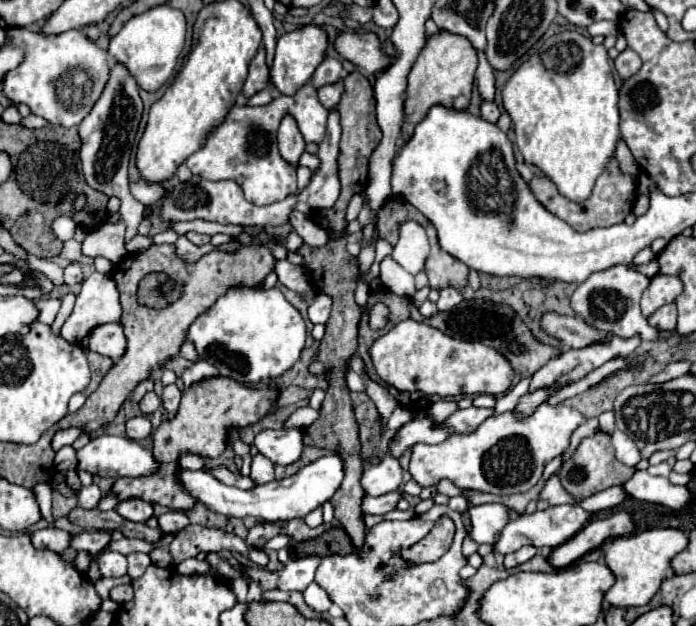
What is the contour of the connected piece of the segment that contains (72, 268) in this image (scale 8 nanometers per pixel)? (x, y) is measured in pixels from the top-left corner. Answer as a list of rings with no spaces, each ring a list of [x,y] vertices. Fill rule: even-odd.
[[[70,263],[70,265],[64,269],[64,281],[66,281],[66,285],[70,285],[70,287],[82,283],[82,271],[80,271],[80,265],[78,265],[78,263]]]

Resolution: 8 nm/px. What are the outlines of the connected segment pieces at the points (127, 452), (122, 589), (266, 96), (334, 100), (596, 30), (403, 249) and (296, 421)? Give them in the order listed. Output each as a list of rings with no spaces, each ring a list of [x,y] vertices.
[[[116,435],[94,437],[78,451],[78,469],[100,477],[140,477],[158,469],[150,449]]]
[[[118,585],[118,587],[114,587],[114,589],[110,591],[110,599],[116,601],[118,605],[130,601],[132,595],[134,595],[134,593],[132,593],[132,585]]]
[[[266,87],[266,89],[262,89],[262,91],[258,91],[256,95],[252,95],[250,99],[248,99],[248,105],[266,105],[266,103],[270,103],[272,101],[272,97],[274,97],[274,93],[272,93],[272,87]]]
[[[342,81],[334,85],[322,85],[318,87],[318,99],[326,109],[334,109],[342,97]]]
[[[596,21],[594,25],[586,27],[588,35],[620,35],[620,27],[614,21]]]
[[[414,221],[404,223],[400,227],[400,239],[394,245],[392,259],[398,261],[408,273],[416,275],[424,269],[428,253],[430,253],[430,245],[428,245],[426,231]]]
[[[300,407],[292,413],[290,417],[290,425],[298,427],[298,429],[306,429],[308,425],[312,425],[318,419],[318,411],[312,407]]]

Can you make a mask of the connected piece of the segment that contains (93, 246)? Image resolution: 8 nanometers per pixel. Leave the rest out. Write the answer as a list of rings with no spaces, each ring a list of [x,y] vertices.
[[[122,219],[116,223],[104,223],[86,235],[82,251],[84,255],[90,257],[98,257],[98,255],[106,257],[114,265],[118,265],[118,261],[122,261],[128,255],[124,247],[124,233],[126,233],[126,223]]]

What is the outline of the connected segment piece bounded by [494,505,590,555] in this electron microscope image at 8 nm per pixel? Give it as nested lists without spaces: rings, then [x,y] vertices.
[[[554,505],[554,507],[548,507],[544,511],[534,511],[532,515],[520,515],[518,519],[510,521],[504,531],[502,531],[502,537],[500,541],[494,545],[494,549],[498,553],[516,553],[520,547],[524,545],[532,545],[536,549],[542,549],[542,547],[558,547],[560,543],[568,541],[570,537],[576,535],[576,531],[580,531],[584,527],[584,523],[590,519],[590,513],[586,513],[582,507],[576,507],[576,505]]]

